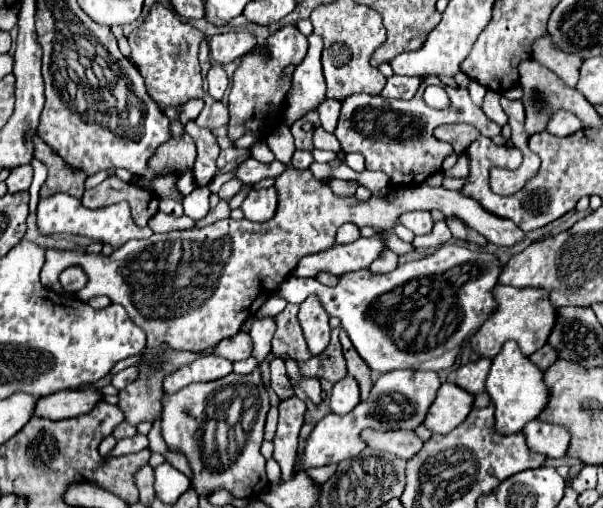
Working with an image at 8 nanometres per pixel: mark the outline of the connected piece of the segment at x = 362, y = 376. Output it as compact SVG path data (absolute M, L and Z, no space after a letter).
M344 330L340 332L340 342L342 342L342 350L344 350L344 358L348 364L348 374L358 382L360 386L360 402L364 402L372 390L372 380L370 380L370 368L368 364L356 354L350 338L344 334Z

